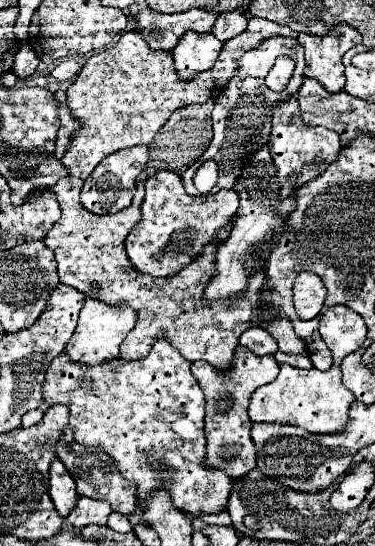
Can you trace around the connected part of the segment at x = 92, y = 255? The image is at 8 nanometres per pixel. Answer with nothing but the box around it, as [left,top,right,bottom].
[44,176,266,374]

